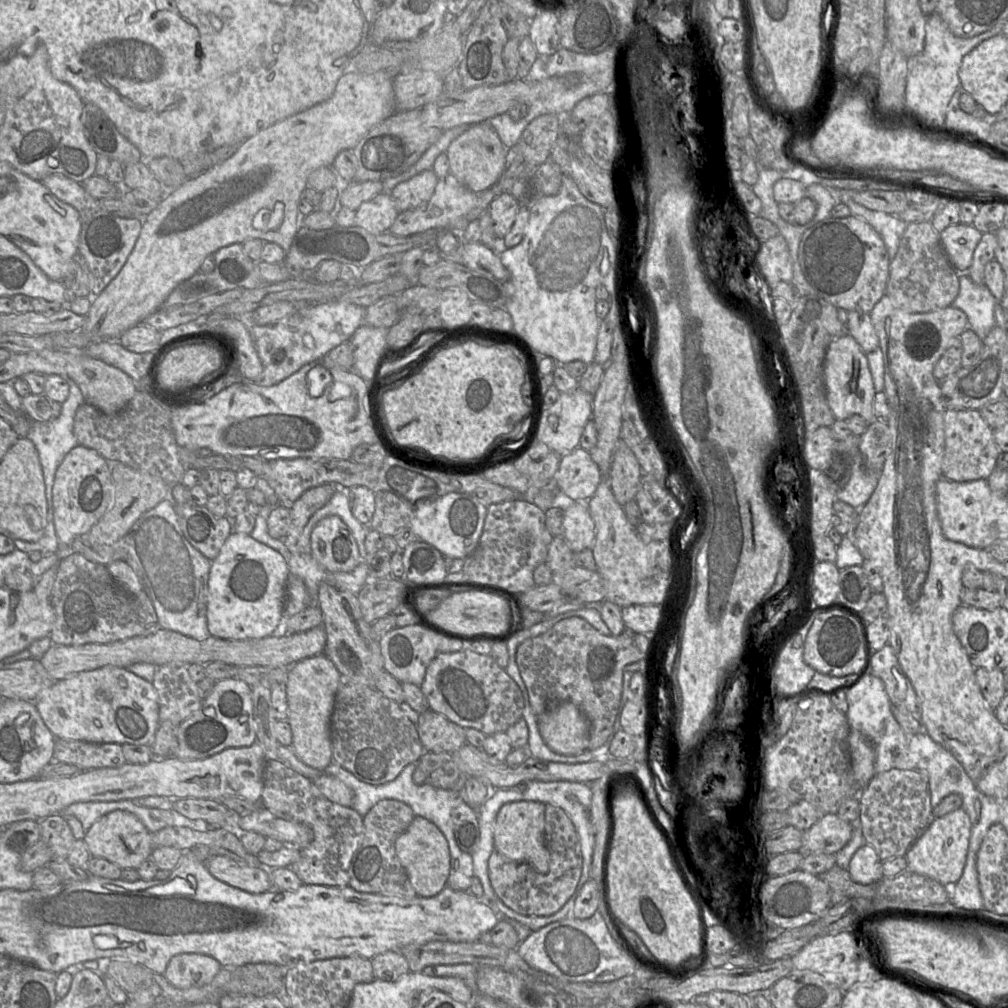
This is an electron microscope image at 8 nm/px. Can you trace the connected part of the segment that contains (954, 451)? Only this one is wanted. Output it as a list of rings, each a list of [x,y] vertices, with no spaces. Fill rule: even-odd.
[[[946,410],[944,425],[942,476],[956,482],[988,479],[1001,451],[994,440],[993,429],[985,422],[979,410]]]

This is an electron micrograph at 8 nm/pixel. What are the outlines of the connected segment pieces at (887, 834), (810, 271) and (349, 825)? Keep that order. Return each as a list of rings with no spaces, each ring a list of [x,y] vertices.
[[[891,769],[877,773],[861,790],[859,800],[860,823],[865,843],[874,848],[882,861],[905,856],[911,845],[935,818],[928,777],[924,772]]]
[[[855,216],[830,217],[806,230],[798,260],[817,295],[836,308],[870,313],[885,294],[891,262],[885,244],[871,225]]]
[[[275,759],[266,760],[264,765],[260,805],[276,815],[284,815],[312,828],[313,841],[305,848],[299,848],[300,858],[289,867],[303,884],[328,887],[349,885],[351,860],[364,838],[364,817],[351,807],[328,800],[312,780]]]

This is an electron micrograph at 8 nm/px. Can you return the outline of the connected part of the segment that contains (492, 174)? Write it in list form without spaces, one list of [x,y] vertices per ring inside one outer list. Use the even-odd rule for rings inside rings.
[[[487,122],[468,127],[451,142],[447,151],[449,170],[459,182],[476,194],[493,187],[500,179],[505,166],[507,149],[497,132]]]

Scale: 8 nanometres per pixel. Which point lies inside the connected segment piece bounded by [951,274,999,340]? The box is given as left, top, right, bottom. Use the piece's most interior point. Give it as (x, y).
(975, 300)

